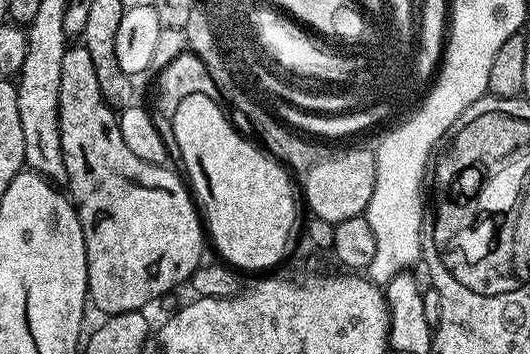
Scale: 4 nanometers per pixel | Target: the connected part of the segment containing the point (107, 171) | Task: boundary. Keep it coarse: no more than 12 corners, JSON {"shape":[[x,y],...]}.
{"shape":[[81,43],[61,59],[61,151],[89,301],[186,286],[205,225],[137,159]]}

